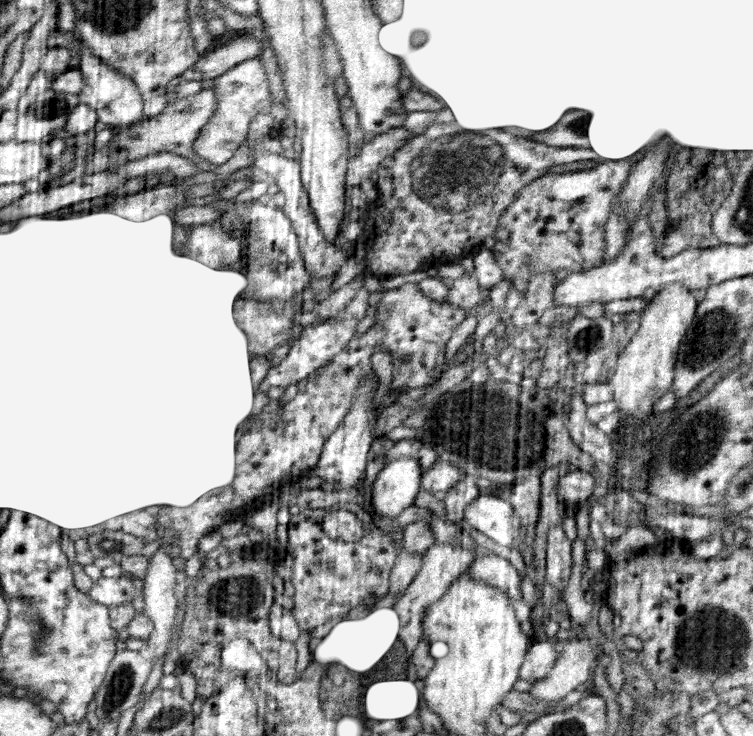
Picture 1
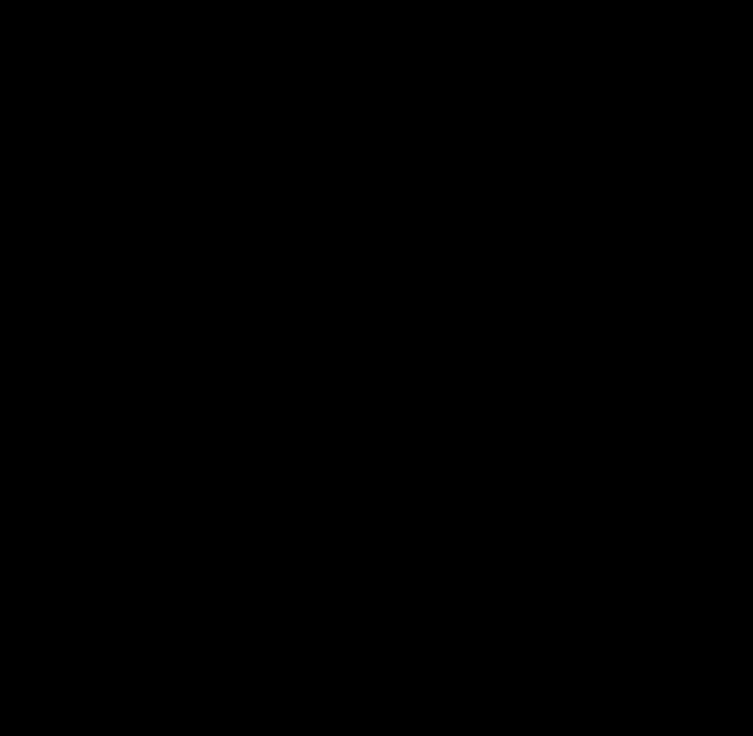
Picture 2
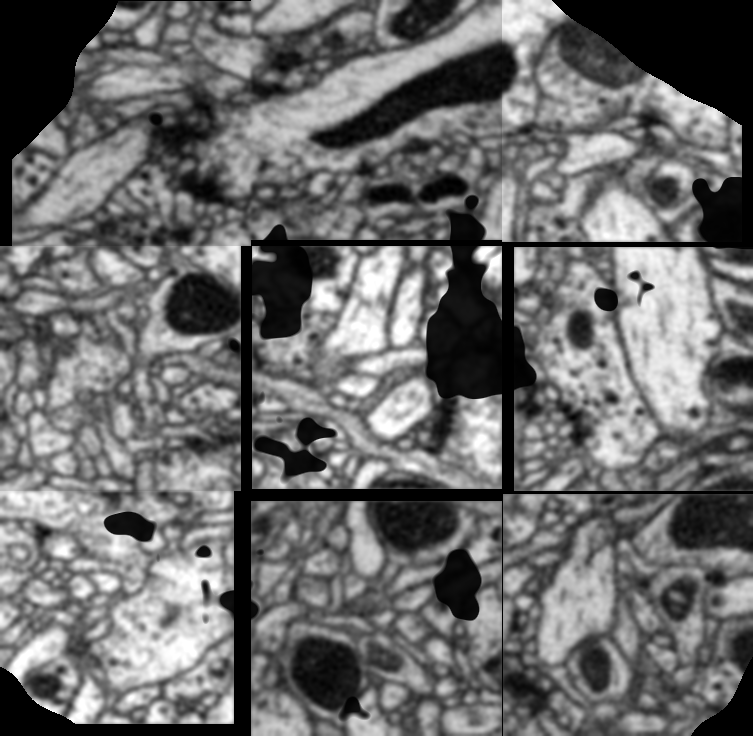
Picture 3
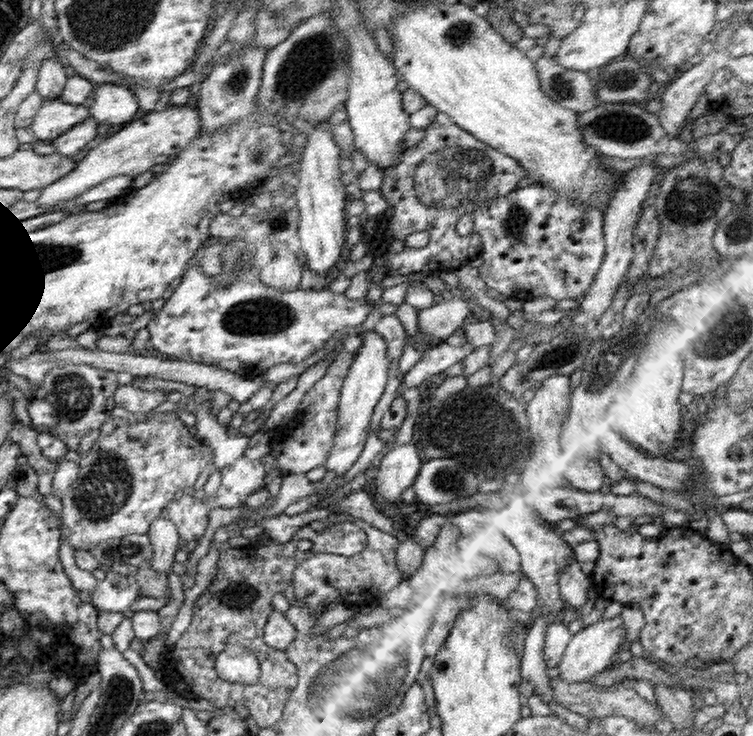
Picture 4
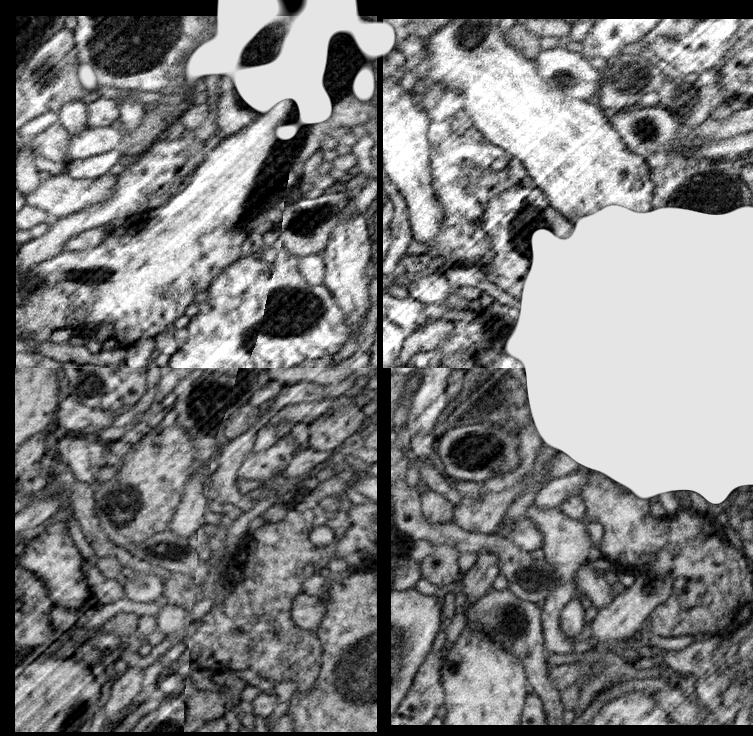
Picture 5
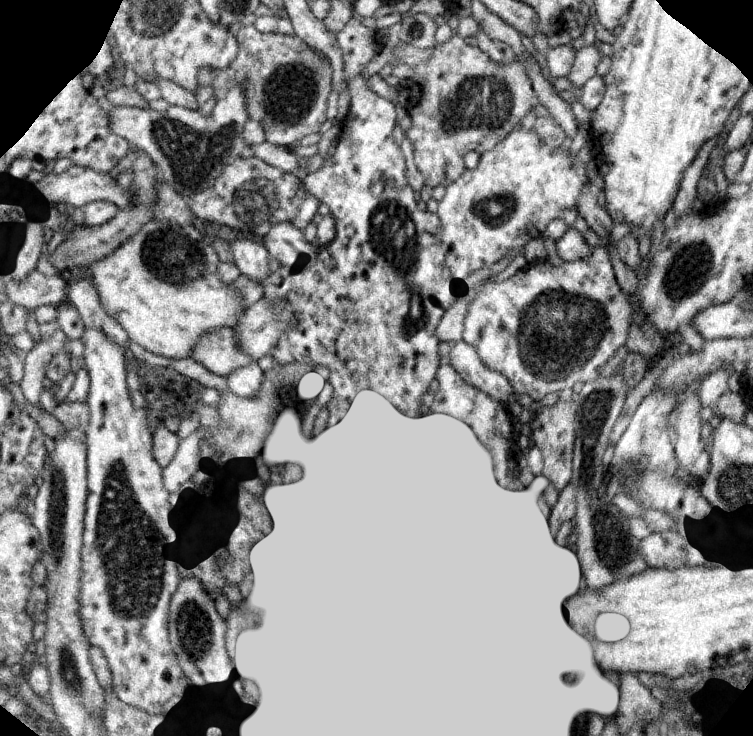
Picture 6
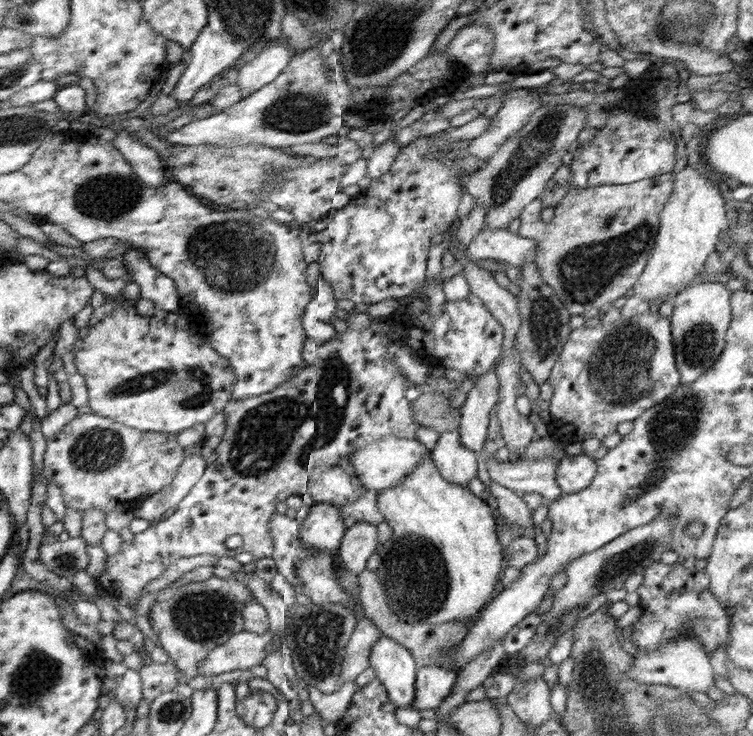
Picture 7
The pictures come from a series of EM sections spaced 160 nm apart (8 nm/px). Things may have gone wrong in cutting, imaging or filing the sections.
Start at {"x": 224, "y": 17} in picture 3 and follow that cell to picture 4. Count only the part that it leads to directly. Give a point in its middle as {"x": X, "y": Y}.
{"x": 75, "y": 140}

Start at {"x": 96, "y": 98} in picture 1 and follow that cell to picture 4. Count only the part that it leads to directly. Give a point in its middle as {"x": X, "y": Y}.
{"x": 115, "y": 105}

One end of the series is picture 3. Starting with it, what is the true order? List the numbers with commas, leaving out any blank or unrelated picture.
3, 5, 4, 1, 6, 7

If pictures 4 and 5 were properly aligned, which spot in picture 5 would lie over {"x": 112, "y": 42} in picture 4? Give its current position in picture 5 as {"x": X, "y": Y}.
{"x": 131, "y": 64}

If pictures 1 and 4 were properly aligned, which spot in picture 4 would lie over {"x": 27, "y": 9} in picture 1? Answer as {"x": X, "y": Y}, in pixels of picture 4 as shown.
{"x": 22, "y": 15}

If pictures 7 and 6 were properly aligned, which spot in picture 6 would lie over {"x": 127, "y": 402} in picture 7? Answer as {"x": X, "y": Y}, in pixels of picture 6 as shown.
{"x": 512, "y": 157}

